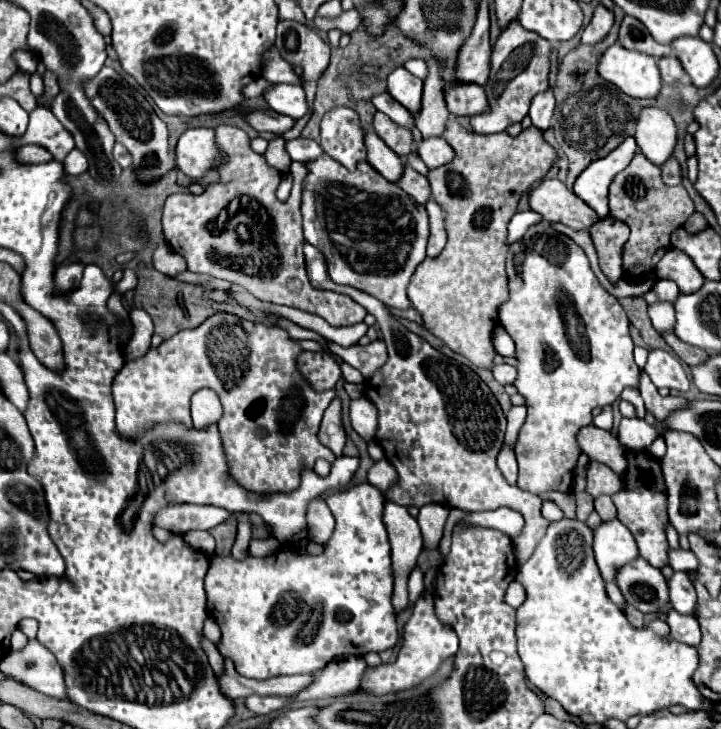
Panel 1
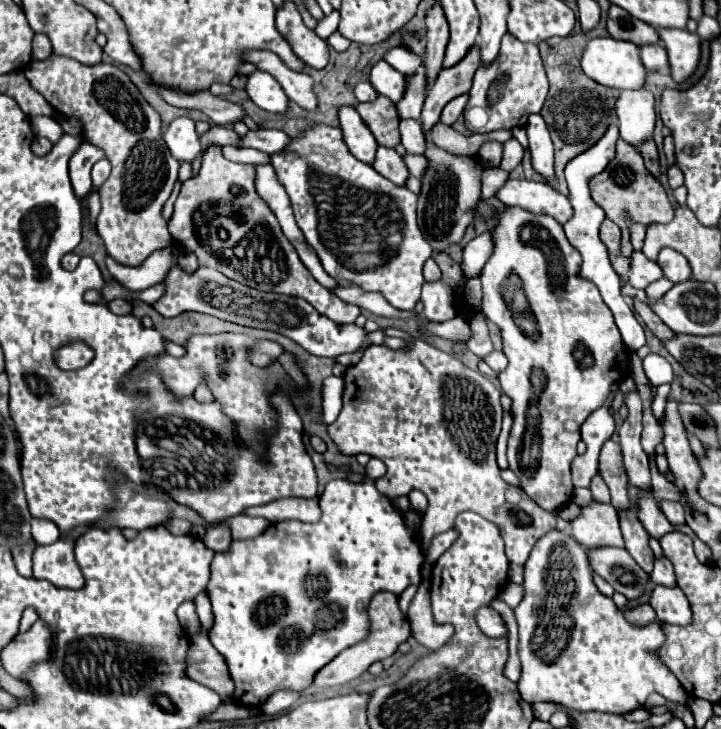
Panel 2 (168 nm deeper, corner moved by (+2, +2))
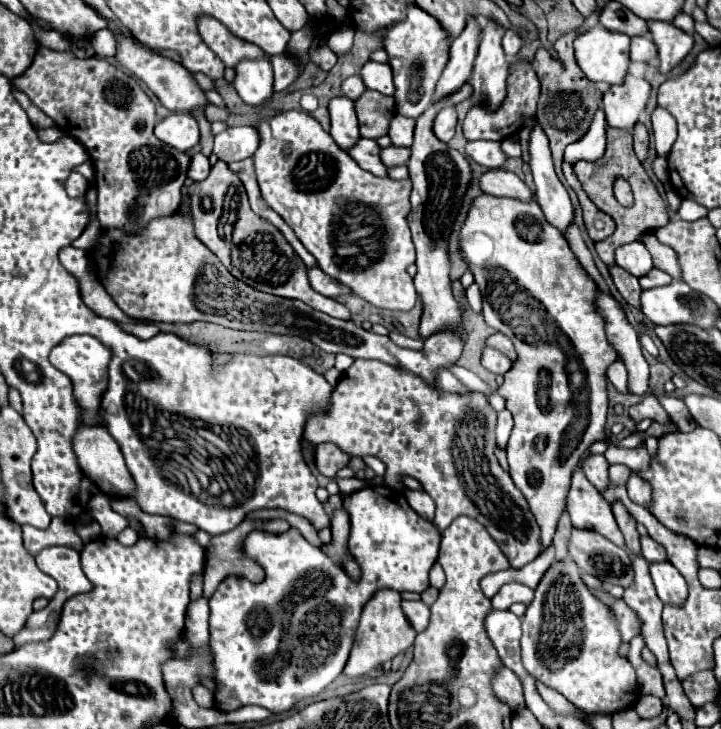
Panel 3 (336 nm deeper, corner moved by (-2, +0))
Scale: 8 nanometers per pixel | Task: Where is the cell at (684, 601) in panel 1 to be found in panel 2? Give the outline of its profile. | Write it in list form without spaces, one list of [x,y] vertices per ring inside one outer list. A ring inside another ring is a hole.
[[[660,558],[654,562],[654,570],[650,574],[650,580],[654,586],[676,586],[676,574],[674,566],[668,558]]]

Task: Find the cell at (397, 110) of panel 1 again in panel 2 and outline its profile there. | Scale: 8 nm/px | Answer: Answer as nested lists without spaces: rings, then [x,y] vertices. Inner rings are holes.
[[[360,82],[354,88],[354,96],[358,98],[358,102],[374,102],[378,98],[378,92],[374,90],[374,86],[370,82]]]

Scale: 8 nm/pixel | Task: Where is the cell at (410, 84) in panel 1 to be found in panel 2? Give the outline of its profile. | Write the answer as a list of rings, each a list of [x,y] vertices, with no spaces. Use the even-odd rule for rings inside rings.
[[[380,60],[378,64],[374,64],[372,72],[370,72],[370,82],[372,86],[378,90],[378,94],[390,98],[392,102],[400,102],[402,94],[404,94],[404,74],[400,74],[398,70],[394,70],[388,62]]]

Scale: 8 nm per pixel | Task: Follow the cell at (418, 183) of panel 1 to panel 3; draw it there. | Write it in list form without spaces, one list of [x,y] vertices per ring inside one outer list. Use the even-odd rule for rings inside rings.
[[[360,138],[360,142],[354,144],[352,150],[348,150],[348,154],[350,154],[352,158],[356,158],[358,164],[360,164],[364,170],[368,170],[368,172],[372,172],[372,174],[376,174],[376,176],[386,176],[386,166],[380,162],[378,150],[380,150],[380,146],[378,146],[374,140]]]

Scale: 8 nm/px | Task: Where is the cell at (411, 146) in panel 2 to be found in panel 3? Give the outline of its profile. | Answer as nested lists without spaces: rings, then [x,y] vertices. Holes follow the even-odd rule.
[[[396,114],[390,122],[390,128],[388,128],[388,136],[392,140],[394,146],[410,146],[412,144],[412,134],[414,134],[414,122],[412,118],[406,118],[406,116],[400,116]]]

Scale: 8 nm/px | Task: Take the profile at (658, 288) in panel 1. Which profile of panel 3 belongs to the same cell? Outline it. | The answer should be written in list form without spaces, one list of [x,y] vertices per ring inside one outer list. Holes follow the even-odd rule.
[[[630,242],[616,248],[614,258],[620,268],[628,270],[634,276],[644,276],[652,268],[652,256],[642,242]]]

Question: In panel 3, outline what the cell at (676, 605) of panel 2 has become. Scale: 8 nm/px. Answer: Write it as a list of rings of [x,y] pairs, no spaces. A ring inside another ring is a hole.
[[[668,562],[662,564],[650,564],[650,576],[654,582],[654,588],[658,592],[658,598],[664,604],[682,604],[688,596],[688,588],[680,572]]]

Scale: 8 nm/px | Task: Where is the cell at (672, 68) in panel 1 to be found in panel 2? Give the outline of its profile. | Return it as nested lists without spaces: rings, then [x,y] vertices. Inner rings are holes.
[[[656,44],[656,46],[642,46],[640,48],[640,58],[642,64],[646,66],[646,70],[664,70],[668,68],[668,54],[664,50],[664,46]]]

